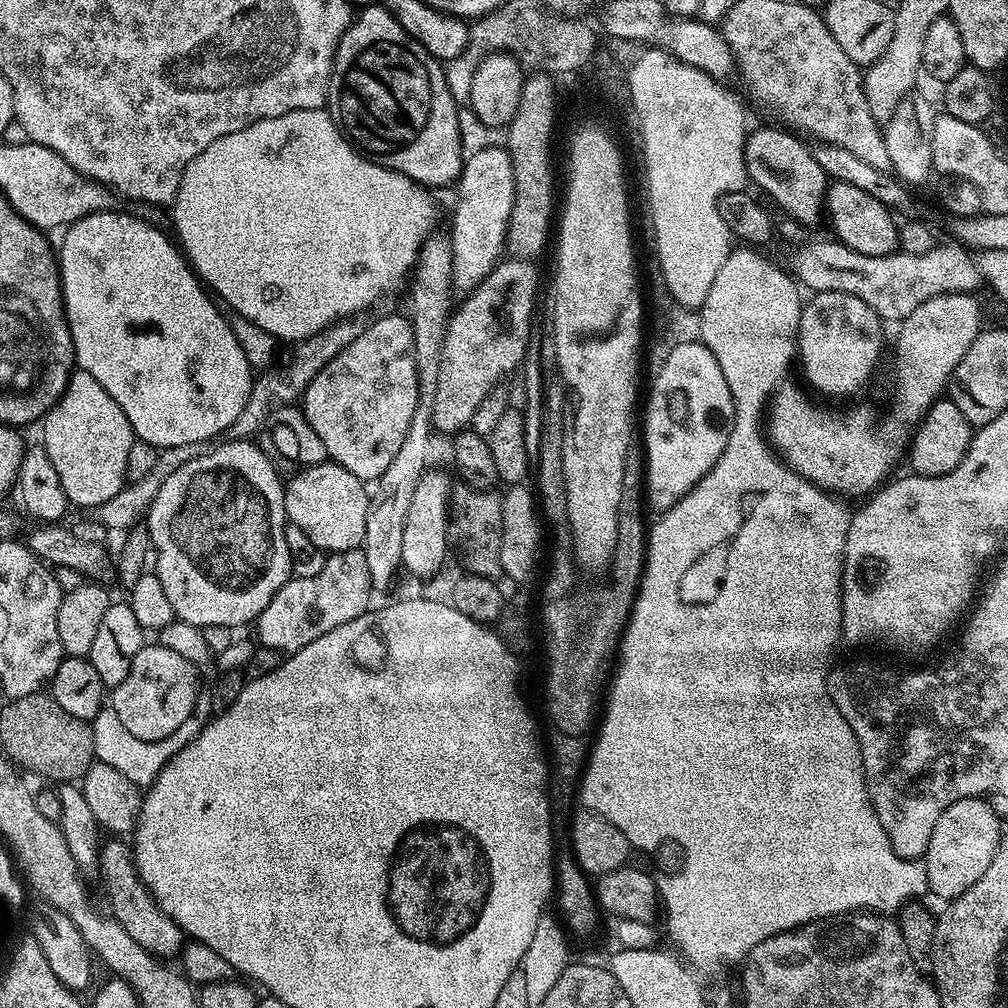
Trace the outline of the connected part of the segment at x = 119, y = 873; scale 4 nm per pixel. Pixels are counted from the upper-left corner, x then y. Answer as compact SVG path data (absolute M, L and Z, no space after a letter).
M108 838L103 841L100 849L100 867L98 877L104 883L104 896L108 899L107 911L111 919L116 920L154 958L168 962L168 959L179 957L184 949L186 937L184 931L173 922L170 916L156 905L156 900L149 894L147 886L140 881L140 875L136 869L134 852L131 847L123 844L123 839Z

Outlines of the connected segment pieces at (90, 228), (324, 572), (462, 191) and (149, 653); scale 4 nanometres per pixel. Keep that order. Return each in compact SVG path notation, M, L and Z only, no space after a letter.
M120 211L90 213L76 223L67 225L67 232L62 237L64 245L61 248L59 245L58 248L60 283L64 286L64 309L72 331L76 364L94 378L98 378L102 390L106 390L106 394L110 394L110 398L114 398L114 402L118 402L118 406L122 406L122 414L126 414L135 439L153 444L157 450L186 446L187 444L203 445L204 440L210 439L211 436L216 436L219 432L227 433L238 418L238 414L242 414L248 396L252 393L254 368L248 364L247 356L243 353L242 346L239 345L233 330L231 330L229 317L224 317L216 309L212 302L213 297L206 291L205 285L190 267L181 249L174 243L173 237L171 235L168 237L162 229L155 228L150 221L143 220L140 216L131 216L128 212Z
M351 548L345 552L333 552L329 555L326 566L322 566L320 573L314 574L314 578L302 578L301 580L290 578L278 590L278 594L274 594L274 598L270 598L270 602L254 621L255 639L257 641L260 639L259 643L263 647L273 648L275 652L281 654L297 652L310 646L310 642L322 638L322 634L326 634L346 622L354 622L354 618L369 611L368 599L371 596L374 596L374 589L370 582L370 570L366 570L366 554L363 550Z
M507 147L480 148L464 161L464 169L455 185L456 205L452 208L450 237L453 252L452 286L460 294L467 294L477 286L505 255L508 219L516 197L516 183L512 159Z
M159 642L145 643L130 666L130 674L122 678L117 688L111 689L110 706L135 738L147 741L165 739L178 730L195 706L196 672L197 665L186 662L186 658L174 654L174 650L166 650L166 646Z

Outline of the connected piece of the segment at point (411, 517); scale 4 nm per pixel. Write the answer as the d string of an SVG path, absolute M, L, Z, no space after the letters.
M435 466L429 467L414 486L414 498L410 498L410 510L406 510L406 530L402 530L403 569L416 576L432 576L444 564L450 554L448 524L450 517L450 497L453 494L454 481Z

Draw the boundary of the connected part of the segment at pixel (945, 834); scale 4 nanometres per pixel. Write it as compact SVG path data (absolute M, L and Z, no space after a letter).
M966 798L949 806L938 818L934 834L930 834L930 846L922 857L922 870L928 876L928 891L934 897L951 902L958 899L990 866L990 858L998 850L1002 835L1001 817L984 798Z

